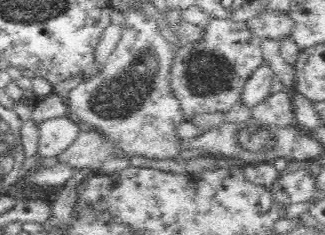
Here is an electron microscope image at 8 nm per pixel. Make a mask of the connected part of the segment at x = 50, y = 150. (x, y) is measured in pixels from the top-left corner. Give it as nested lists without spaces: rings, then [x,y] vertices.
[[[71,115],[45,120],[45,122],[38,124],[39,156],[42,156],[45,162],[54,161],[77,138],[77,132],[82,126]]]

